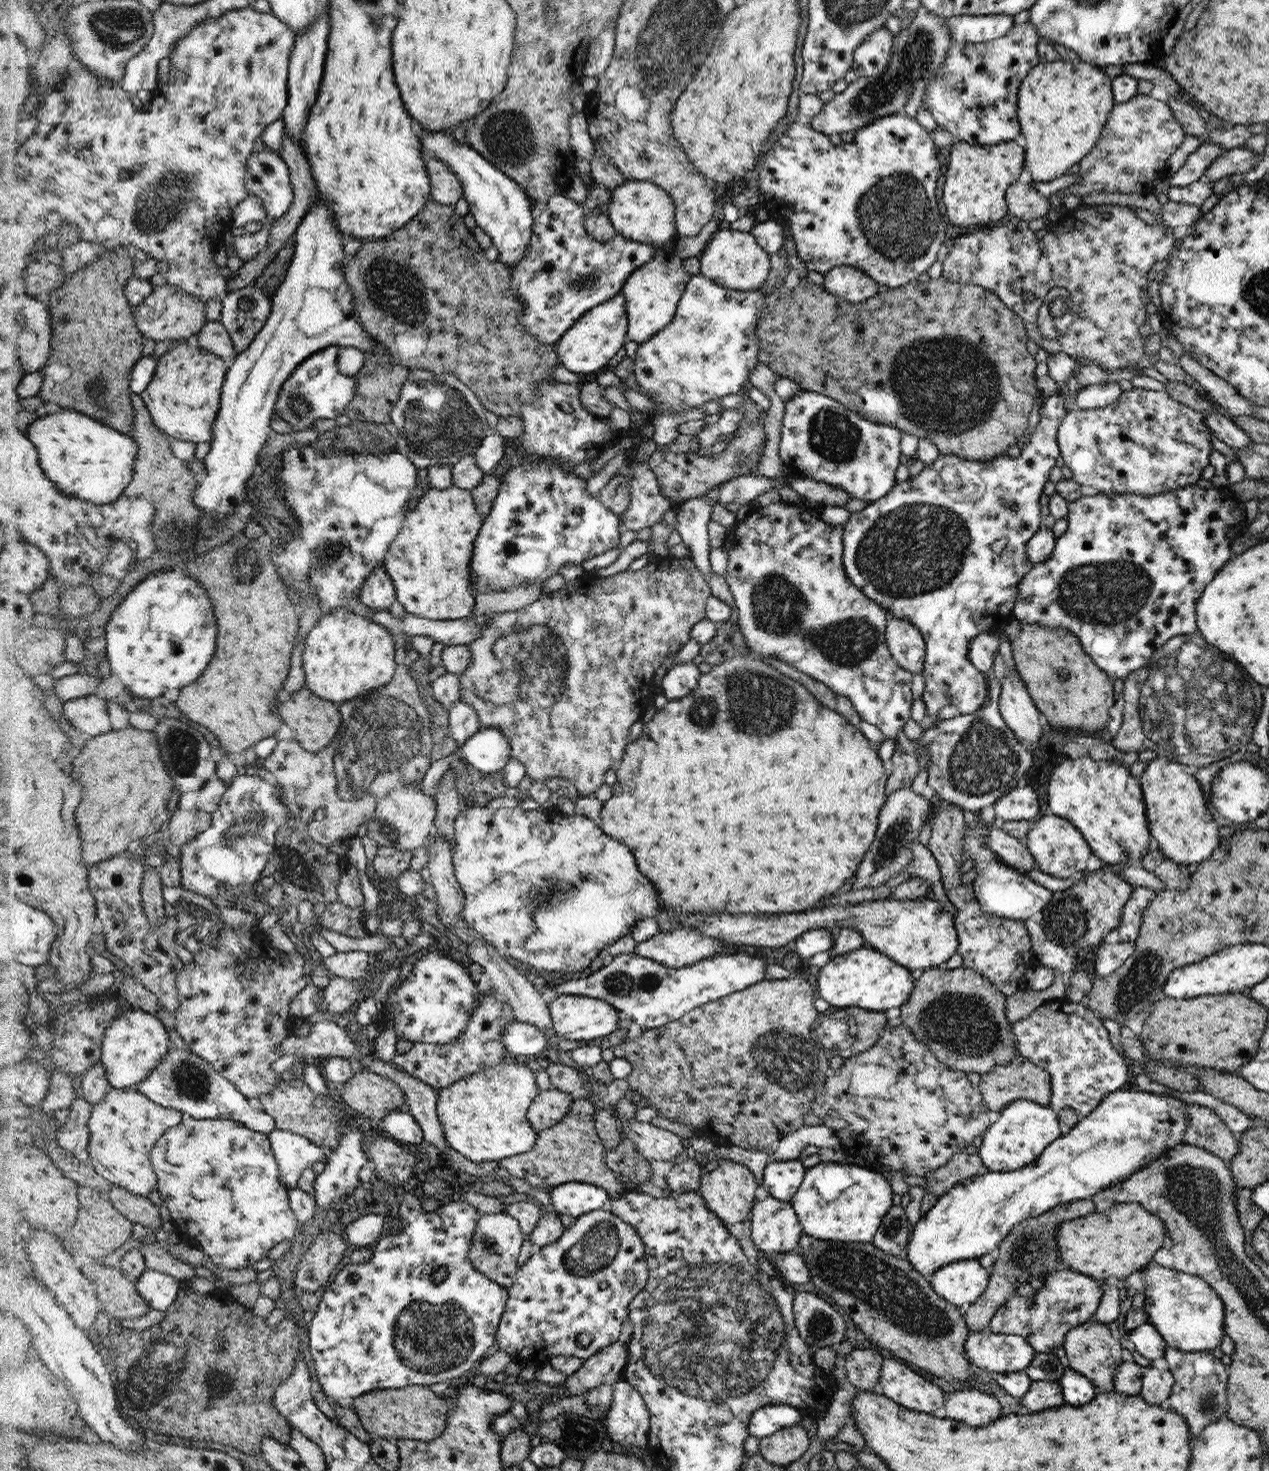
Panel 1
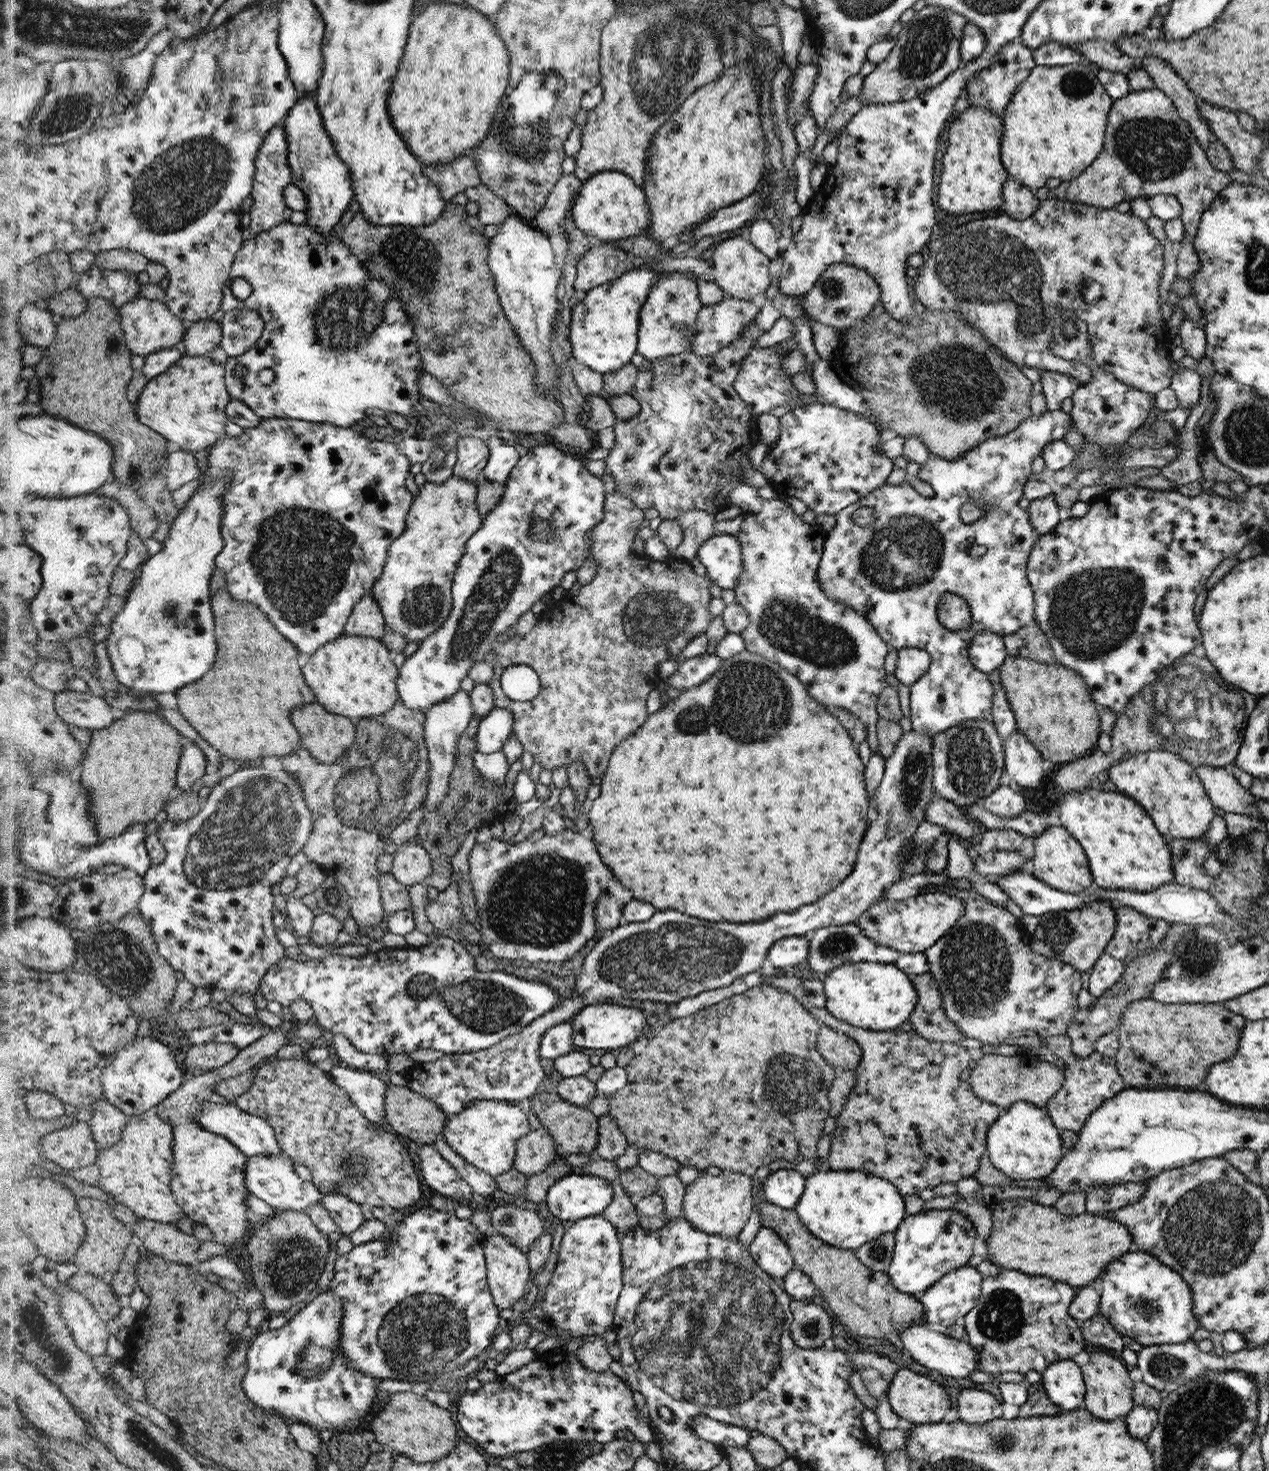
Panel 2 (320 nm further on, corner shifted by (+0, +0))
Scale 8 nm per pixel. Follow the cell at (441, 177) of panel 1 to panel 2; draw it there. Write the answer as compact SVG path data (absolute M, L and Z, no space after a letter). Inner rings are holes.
M462 156L437 171L438 186L447 201L450 201L458 193L464 193L468 188L481 184L478 170L471 156Z

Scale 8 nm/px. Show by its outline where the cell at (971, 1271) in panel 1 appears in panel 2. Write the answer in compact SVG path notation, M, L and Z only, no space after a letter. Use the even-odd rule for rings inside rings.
M969 1265L945 1274L919 1300L925 1306L925 1322L948 1327L963 1320L980 1300L982 1284L982 1274Z

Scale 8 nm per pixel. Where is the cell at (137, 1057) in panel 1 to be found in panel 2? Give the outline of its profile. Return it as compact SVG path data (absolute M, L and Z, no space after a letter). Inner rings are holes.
M152 1034L137 1037L124 1050L115 1054L113 1061L106 1067L103 1077L104 1096L126 1115L142 1116L156 1109L168 1097L177 1093L184 1084L184 1070L180 1068L172 1048Z

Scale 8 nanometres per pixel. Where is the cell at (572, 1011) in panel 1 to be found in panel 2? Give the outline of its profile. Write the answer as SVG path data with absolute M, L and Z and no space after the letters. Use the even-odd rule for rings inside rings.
M596 1003L585 1006L570 1020L573 1026L574 1044L580 1048L600 1050L624 1049L628 1044L636 1042L640 1033L646 1030L646 1016L638 1004L628 1003Z

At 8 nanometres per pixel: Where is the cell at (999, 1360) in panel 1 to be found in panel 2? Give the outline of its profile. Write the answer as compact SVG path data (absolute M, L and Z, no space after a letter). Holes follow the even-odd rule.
M914 1323L899 1332L901 1350L909 1354L911 1358L930 1368L940 1372L942 1376L952 1376L952 1378L969 1378L974 1372L979 1370L979 1352L964 1340L956 1340L945 1333L930 1330L928 1325Z

